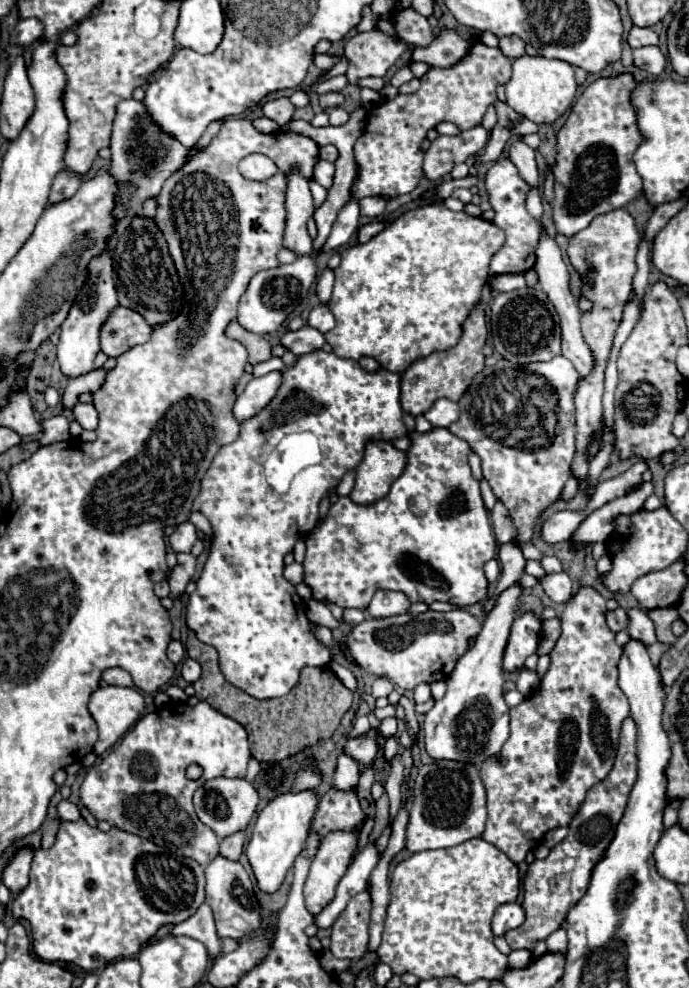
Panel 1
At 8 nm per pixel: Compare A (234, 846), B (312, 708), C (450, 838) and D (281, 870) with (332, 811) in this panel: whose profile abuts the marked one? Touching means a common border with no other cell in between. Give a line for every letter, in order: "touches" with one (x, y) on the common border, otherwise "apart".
A: apart
B: apart
C: apart
D: touches (313, 814)

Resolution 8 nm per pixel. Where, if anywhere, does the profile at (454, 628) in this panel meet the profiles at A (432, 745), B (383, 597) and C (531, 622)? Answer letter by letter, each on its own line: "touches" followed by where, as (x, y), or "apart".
A: touches (455, 664)
B: touches (387, 616)
C: apart

